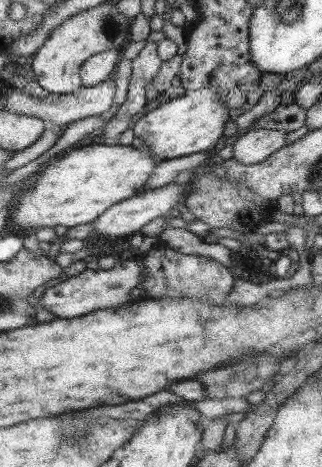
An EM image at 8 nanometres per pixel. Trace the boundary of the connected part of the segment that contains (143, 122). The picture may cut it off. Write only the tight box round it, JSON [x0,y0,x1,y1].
[132,87,227,161]

